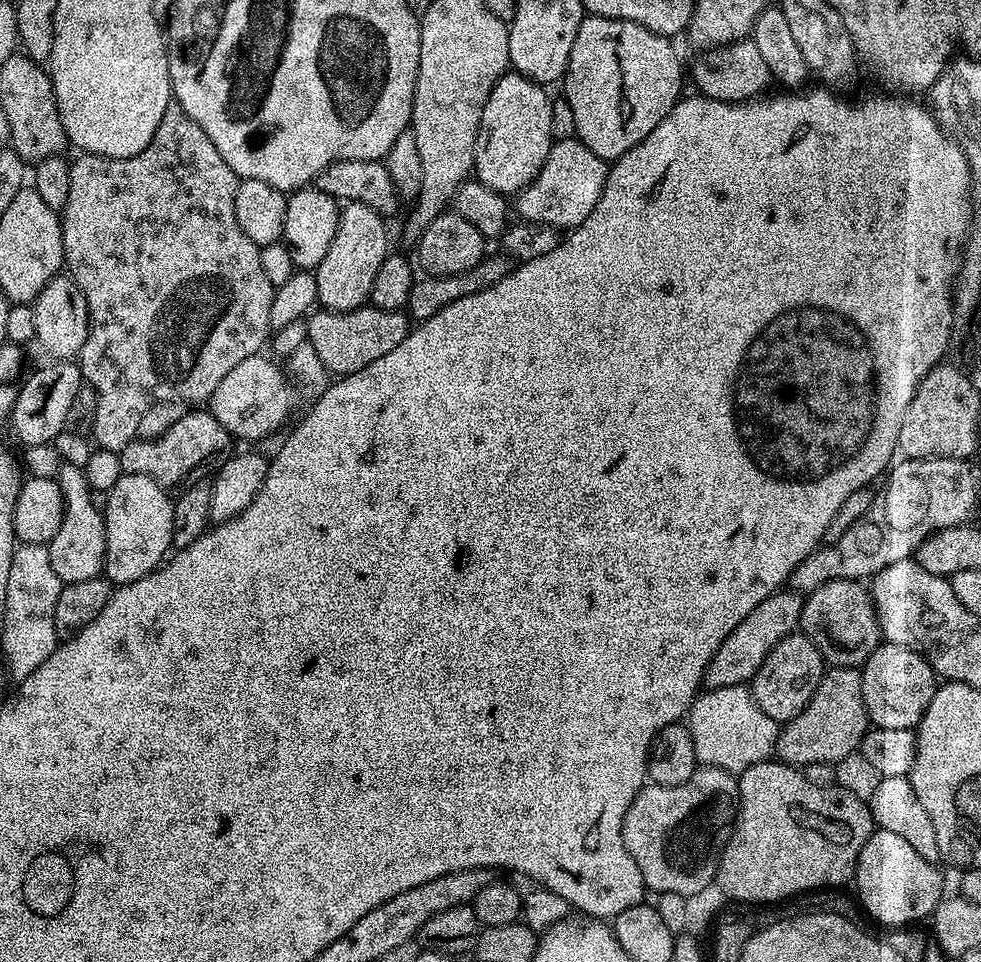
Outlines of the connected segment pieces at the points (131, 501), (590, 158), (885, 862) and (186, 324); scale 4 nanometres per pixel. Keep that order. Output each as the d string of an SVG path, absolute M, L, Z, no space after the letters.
M121 474L107 494L108 501L102 510L106 522L103 575L116 586L138 582L165 563L172 548L173 497L150 478L127 474Z
M578 138L571 140L555 141L542 166L542 170L530 182L523 192L519 193L514 200L514 208L520 211L519 219L530 224L545 224L557 230L571 230L576 228L598 206L598 198L602 198L602 190L606 186L609 165L594 150L587 148Z
M890 830L873 831L866 846L860 848L856 863L854 885L859 907L863 911L865 908L878 923L892 924L888 926L912 926L923 916L931 917L946 895L944 876L936 867L933 861L922 858L906 838L890 834Z
M175 102L169 104L166 114L162 114L162 122L158 122L158 130L154 130L154 138L150 138L150 142L146 146L146 150L142 150L138 155L130 158L106 158L105 156L89 156L87 154L77 155L77 160L71 161L72 169L70 170L70 194L66 197L66 206L62 210L62 219L60 229L62 230L62 238L64 239L64 262L66 265L67 275L78 286L78 290L82 290L82 294L86 298L86 306L88 307L88 337L82 346L78 357L80 366L80 375L83 383L92 387L92 392L96 395L96 417L92 420L91 439L94 441L95 447L102 452L119 453L131 440L137 439L140 423L144 420L144 415L151 410L152 404L176 404L181 400L182 403L188 404L184 406L196 406L199 400L207 401L214 394L214 390L218 386L218 382L222 382L222 378L226 378L226 374L230 374L230 370L234 370L234 366L238 366L238 362L246 362L246 358L257 355L261 351L260 348L269 343L270 340L270 306L272 305L273 288L270 281L266 279L266 274L262 271L258 254L261 245L250 242L250 238L246 238L246 234L242 234L242 226L238 226L238 218L234 214L234 194L236 193L236 185L238 177L234 170L230 170L230 166L226 166L226 158L222 158L222 154L218 154L218 146L214 146L214 142L210 142L210 138L206 138L206 133L202 131L202 126L198 126L198 122L194 122L194 118L190 118L190 114L186 114L186 110L182 110L182 106Z

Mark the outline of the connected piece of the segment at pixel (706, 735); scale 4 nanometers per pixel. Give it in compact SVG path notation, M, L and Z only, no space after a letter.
M748 684L722 686L701 691L688 710L686 723L694 738L694 754L701 765L733 774L769 759L776 751L781 725L770 714L762 714Z

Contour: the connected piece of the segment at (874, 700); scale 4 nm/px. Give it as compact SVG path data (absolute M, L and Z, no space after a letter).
M882 642L862 666L862 702L866 702L868 719L886 730L915 729L930 706L938 687L938 677L927 655L915 648Z

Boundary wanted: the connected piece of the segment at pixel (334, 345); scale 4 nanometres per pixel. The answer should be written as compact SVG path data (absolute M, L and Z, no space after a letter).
M365 306L349 312L316 310L307 317L308 342L314 346L314 354L322 358L322 366L337 377L353 376L370 362L378 362L382 354L390 354L410 331L410 320L403 311L391 312Z

